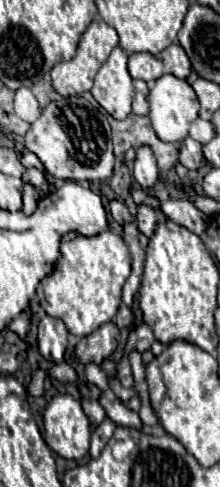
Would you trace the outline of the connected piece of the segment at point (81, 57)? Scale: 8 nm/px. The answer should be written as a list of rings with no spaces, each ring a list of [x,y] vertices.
[[[92,21],[90,27],[86,29],[86,33],[82,35],[80,43],[78,43],[78,53],[74,59],[70,61],[62,61],[56,63],[52,67],[52,87],[62,95],[62,97],[72,97],[72,95],[80,95],[84,91],[92,89],[92,81],[96,71],[102,67],[102,63],[108,59],[110,51],[118,45],[118,33],[114,27],[110,27],[104,21]]]

